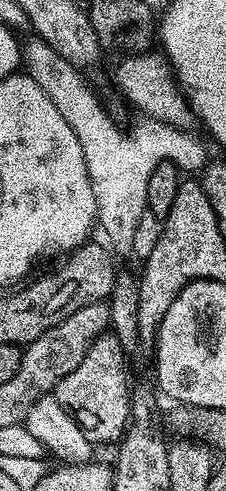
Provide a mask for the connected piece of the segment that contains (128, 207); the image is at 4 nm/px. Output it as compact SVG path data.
M35 33L21 43L21 57L24 70L37 82L39 89L43 89L43 93L55 101L55 109L63 113L63 121L67 121L75 137L79 137L89 170L89 183L97 198L96 222L105 230L114 252L132 252L137 222L147 211L147 181L155 165L170 159L182 172L200 172L207 163L204 145L195 136L188 135L191 134L188 130L156 121L137 123L133 127L133 135L124 135L117 128L116 121L105 112L100 97L81 76L84 75L82 68L55 53L55 49L51 49L51 45L47 45L47 41Z

